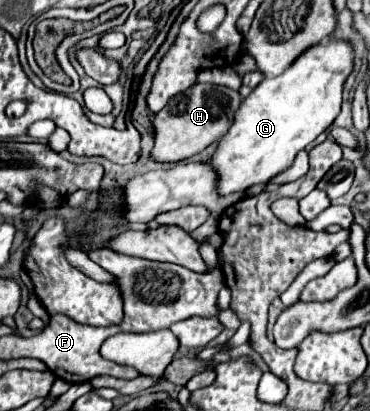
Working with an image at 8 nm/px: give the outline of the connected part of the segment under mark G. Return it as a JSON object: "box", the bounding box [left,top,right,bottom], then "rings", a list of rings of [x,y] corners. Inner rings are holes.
{"box":[209,40,353,196],"rings":[[[327,40],[323,44],[317,44],[303,52],[289,70],[285,70],[277,78],[265,78],[239,106],[235,112],[233,124],[227,130],[227,134],[217,142],[217,150],[209,158],[209,164],[217,172],[217,192],[221,196],[233,194],[233,192],[245,192],[247,188],[255,184],[267,184],[273,176],[285,172],[295,156],[305,150],[321,132],[325,132],[331,122],[337,118],[341,110],[341,94],[343,84],[353,68],[353,50],[349,42],[343,40]]]}

